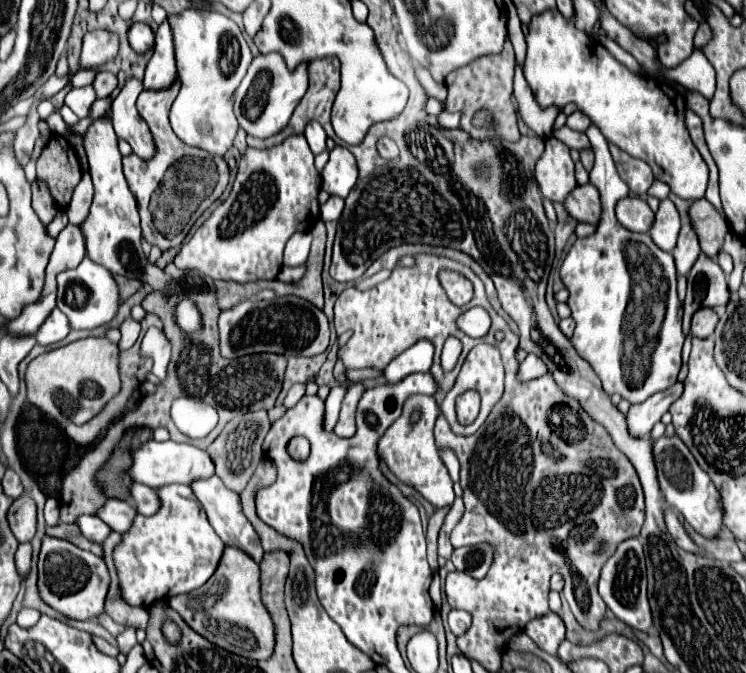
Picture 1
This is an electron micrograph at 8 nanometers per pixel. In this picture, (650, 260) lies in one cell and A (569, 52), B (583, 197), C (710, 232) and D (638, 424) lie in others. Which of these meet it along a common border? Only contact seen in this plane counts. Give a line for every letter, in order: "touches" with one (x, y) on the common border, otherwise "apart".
A: touches (600, 131)
B: touches (600, 201)
C: apart
D: touches (654, 392)

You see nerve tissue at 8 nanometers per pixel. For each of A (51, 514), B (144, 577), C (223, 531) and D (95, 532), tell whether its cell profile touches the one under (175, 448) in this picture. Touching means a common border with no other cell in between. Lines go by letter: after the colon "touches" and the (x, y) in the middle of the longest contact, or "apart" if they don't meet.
A: apart
B: touches (172, 484)
C: touches (201, 479)
D: apart

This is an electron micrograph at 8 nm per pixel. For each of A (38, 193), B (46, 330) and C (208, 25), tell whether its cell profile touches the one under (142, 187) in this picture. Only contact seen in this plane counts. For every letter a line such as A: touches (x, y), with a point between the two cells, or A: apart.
A: apart
B: apart
C: touches (180, 138)

